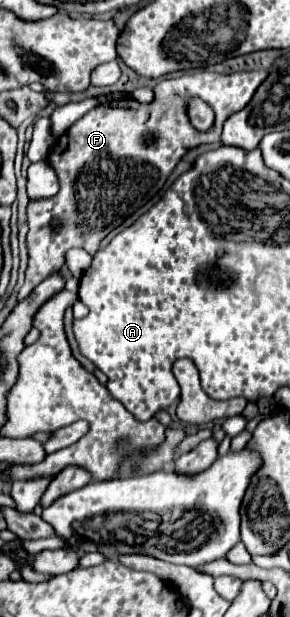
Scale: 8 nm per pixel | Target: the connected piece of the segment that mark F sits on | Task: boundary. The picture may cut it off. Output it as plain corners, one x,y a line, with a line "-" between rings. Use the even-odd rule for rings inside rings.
199,71
157,83
155,99
151,103
139,103
135,99
129,99
127,103
103,103
79,119
65,133
65,151
57,151
55,145
49,153
49,165
59,177
59,193
47,199
35,199
27,205
29,267
19,299
25,299
31,289
63,267
67,249
81,247
93,255
107,233
119,227
135,209
141,209
159,191
159,187
165,185
169,173
185,155
185,149
221,141
225,119
241,111
251,101
267,73
269,71
241,71
221,75
-
193,97
203,99
215,111
215,123
205,133
187,123
185,109
187,101
-
53,221
61,223
59,229
53,229

